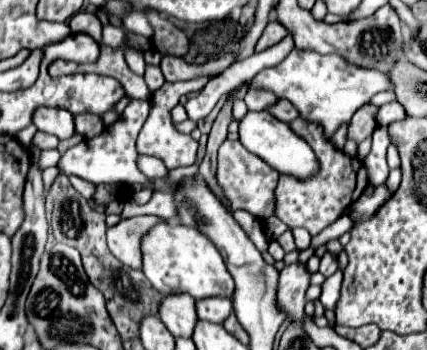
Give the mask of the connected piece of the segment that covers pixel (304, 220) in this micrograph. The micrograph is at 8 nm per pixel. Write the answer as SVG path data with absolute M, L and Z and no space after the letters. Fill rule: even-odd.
M277 100L275 106L267 108L267 112L273 114L281 122L294 120L289 123L289 126L315 150L320 163L319 174L313 176L307 182L299 182L297 178L289 178L289 176L281 174L277 190L275 190L275 194L277 194L275 214L289 228L305 228L311 236L317 236L323 228L327 228L333 220L337 220L341 216L341 212L343 212L343 208L347 208L347 204L355 202L361 196L361 192L365 190L365 184L367 184L365 168L357 158L349 158L347 154L343 154L339 150L333 150L333 144L323 134L323 127L319 126L319 124L303 122L301 118L297 118L299 114L289 102ZM323 184L325 184L325 188L323 188Z

